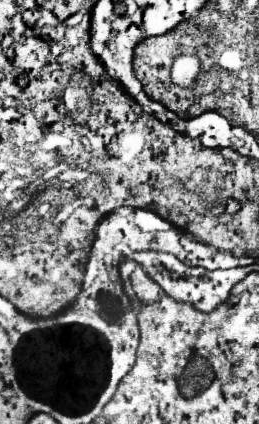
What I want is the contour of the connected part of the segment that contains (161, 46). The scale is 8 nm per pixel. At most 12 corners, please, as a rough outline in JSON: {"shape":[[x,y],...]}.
{"shape":[[192,20],[138,42],[134,72],[146,96],[174,112],[170,66],[198,56]]}

